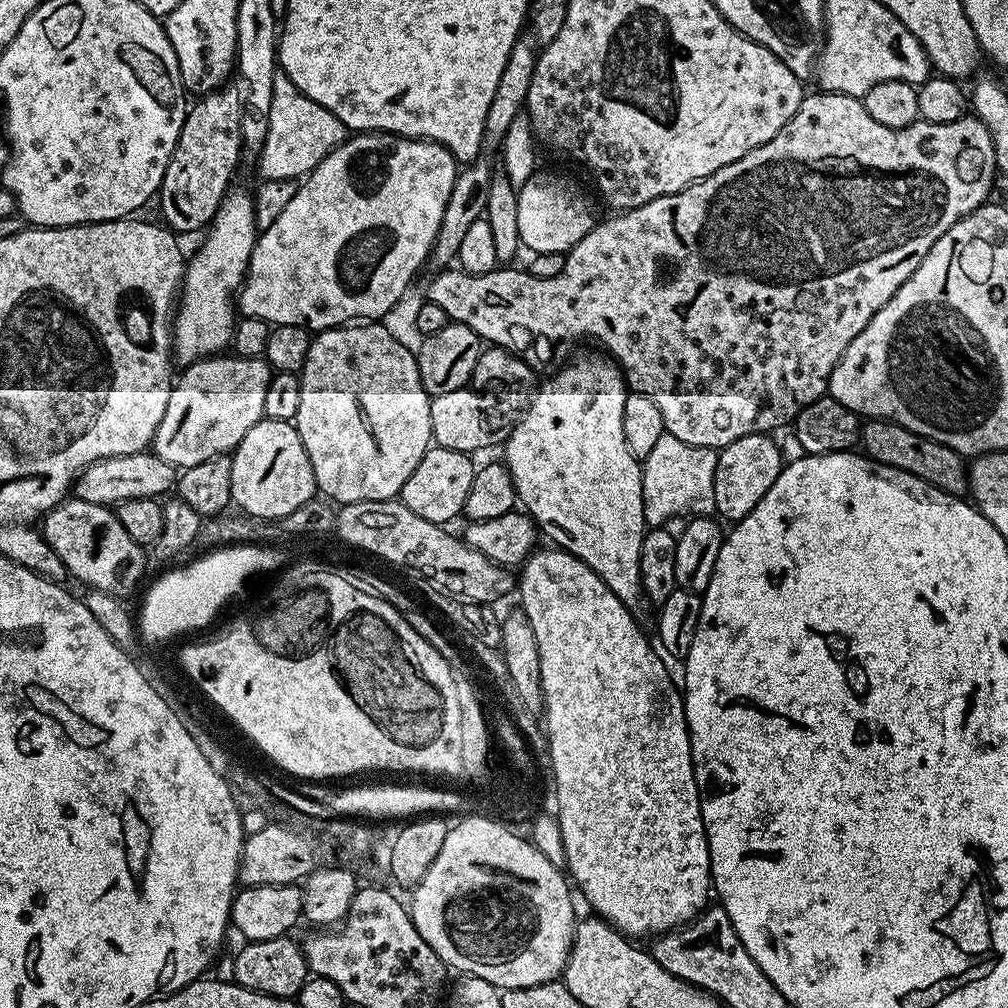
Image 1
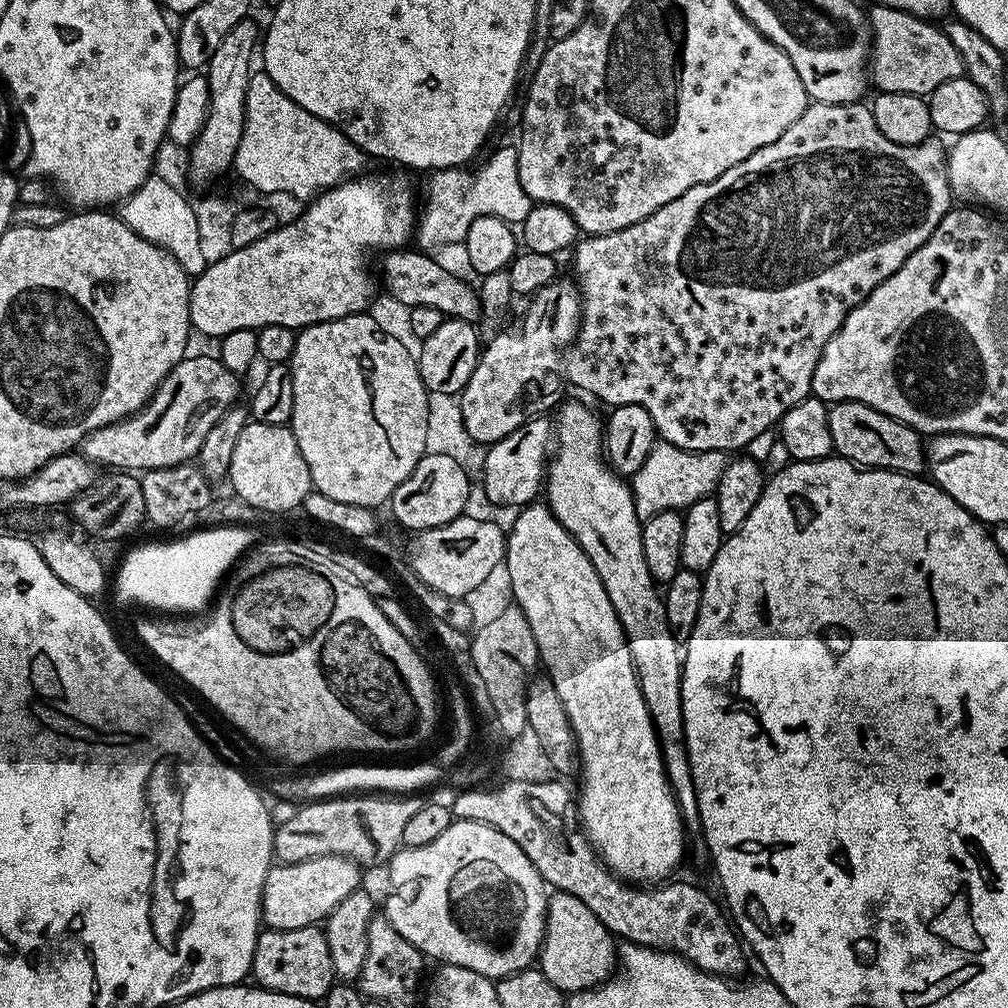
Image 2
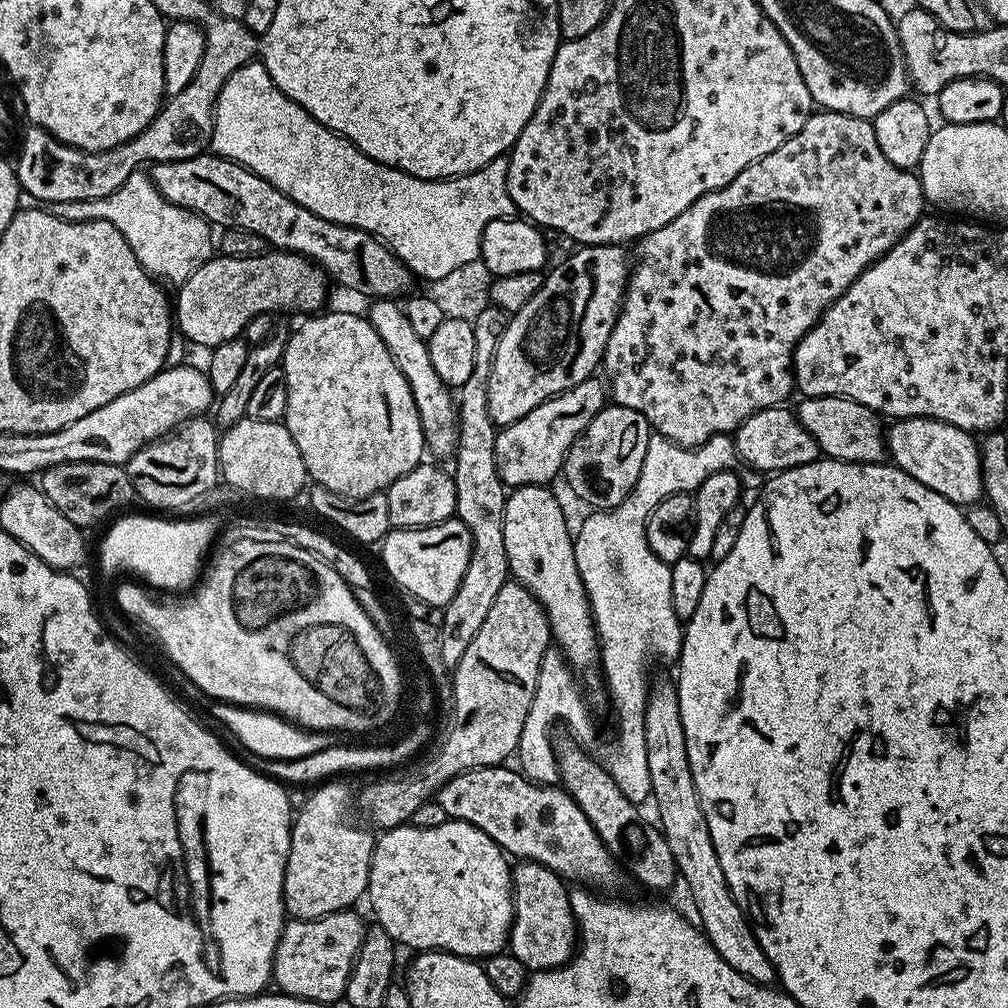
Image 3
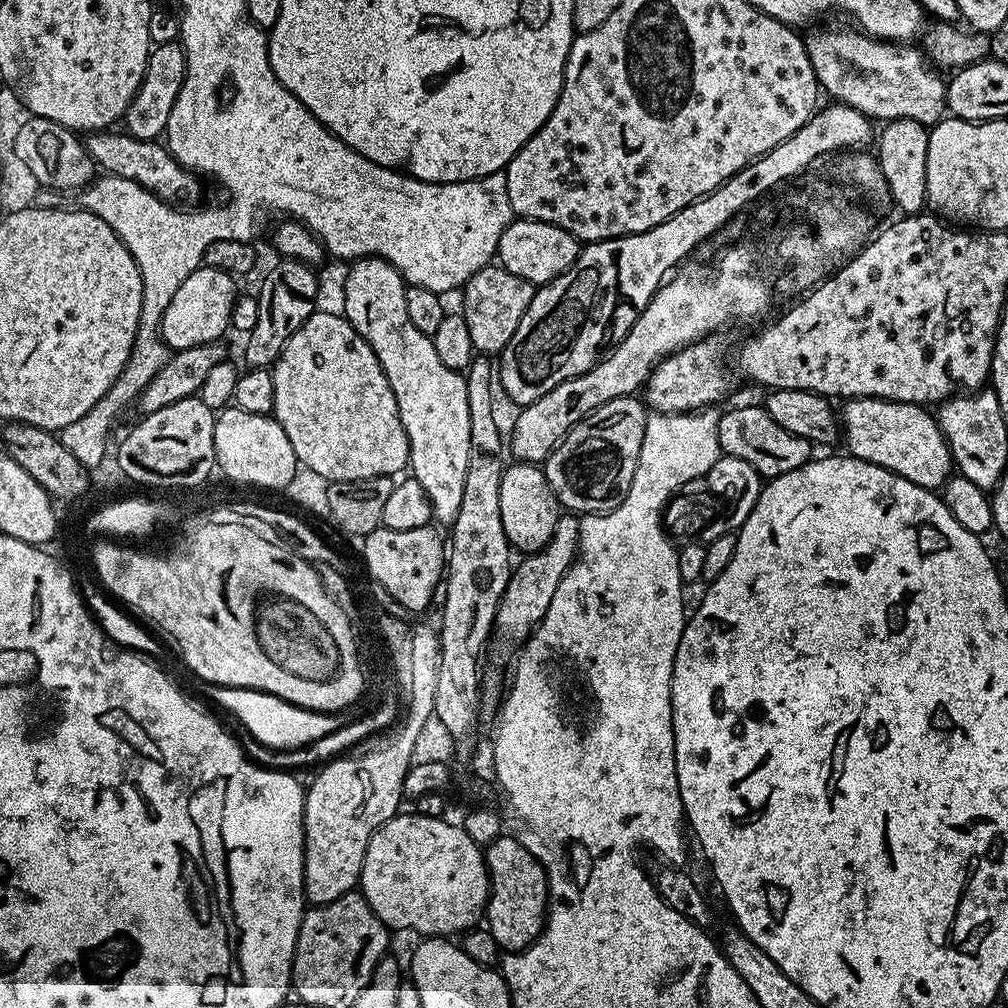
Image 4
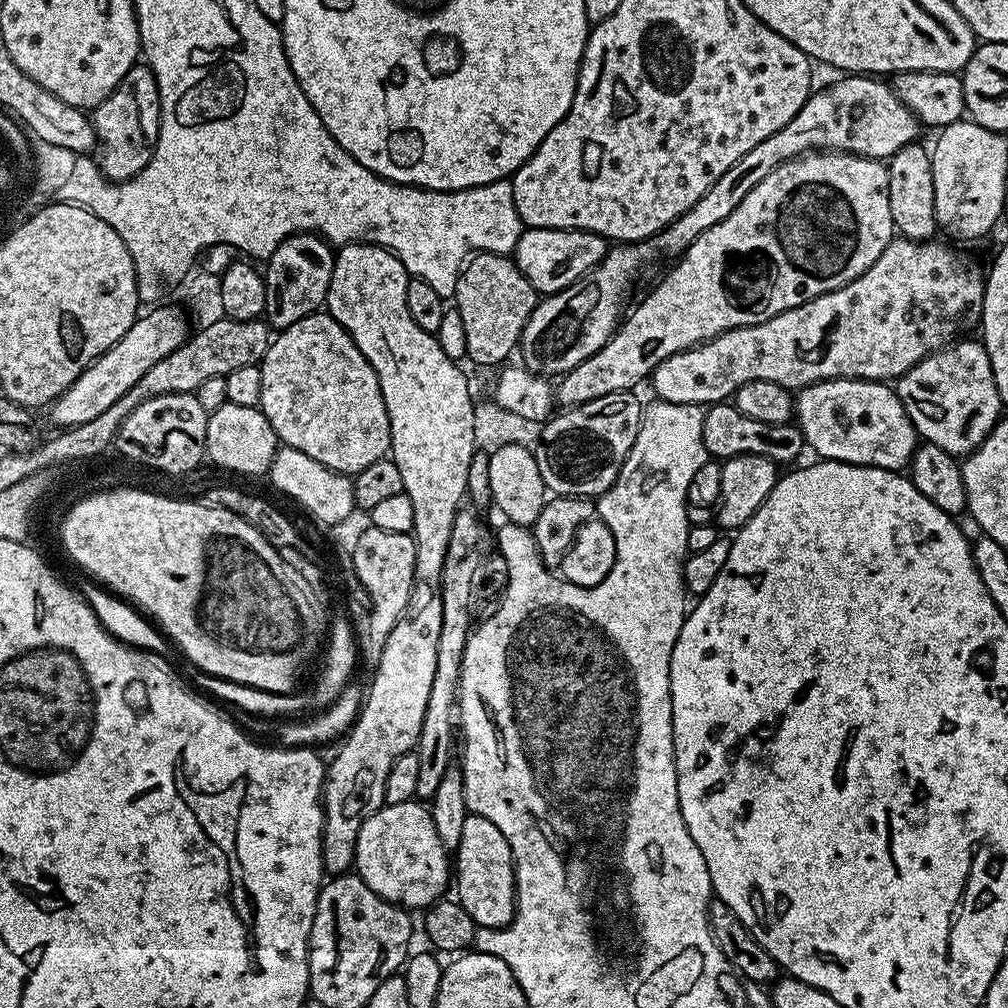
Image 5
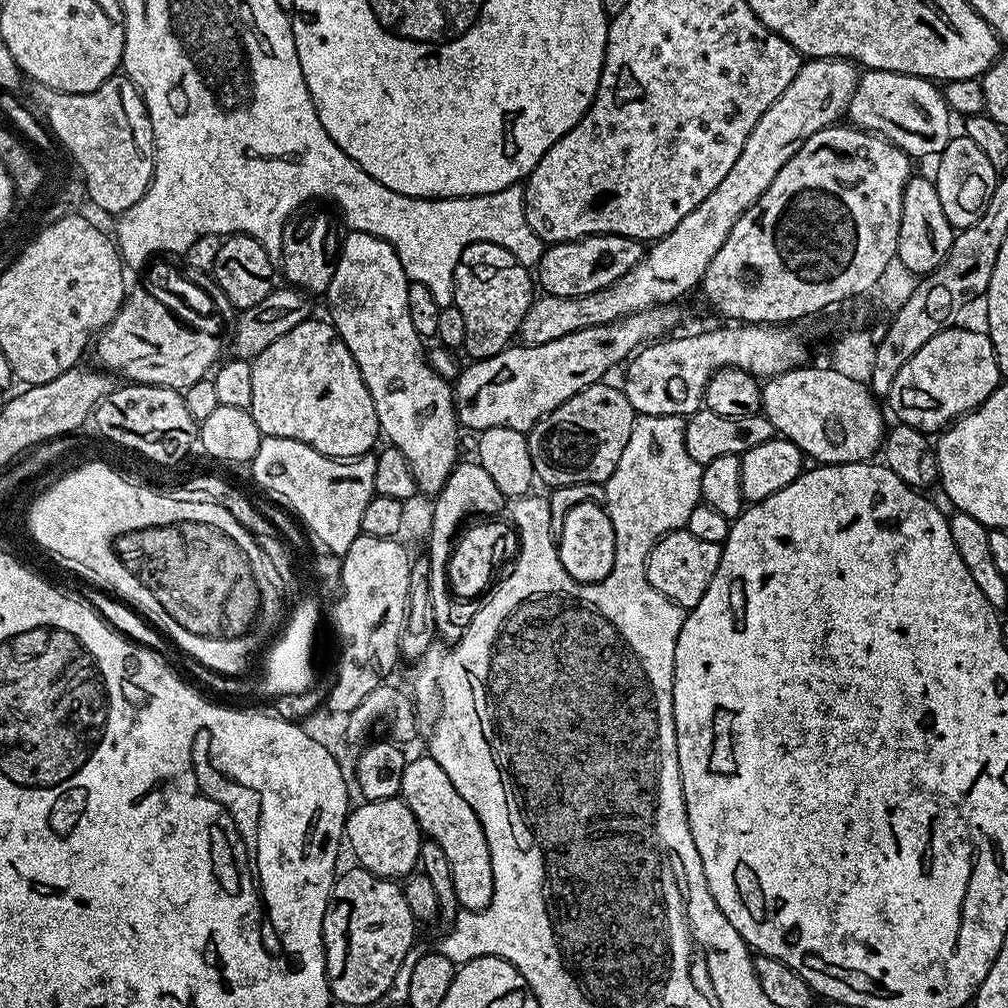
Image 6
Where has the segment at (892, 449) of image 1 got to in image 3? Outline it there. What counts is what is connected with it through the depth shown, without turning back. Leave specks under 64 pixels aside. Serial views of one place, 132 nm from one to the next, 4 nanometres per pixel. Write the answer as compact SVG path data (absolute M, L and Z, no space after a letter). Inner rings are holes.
M810 396L799 401L800 405L795 405L794 411L796 417L800 419L802 422L802 426L804 429L810 433L810 435L814 438L814 442L818 442L818 446L820 447L821 453L825 457L831 458L833 460L845 460L846 462L850 462L851 464L879 464L881 461L885 459L886 456L886 428L885 425L880 425L882 423L881 417L873 410L873 408L867 408L865 404L862 402L854 402L850 398L846 398L845 396Z

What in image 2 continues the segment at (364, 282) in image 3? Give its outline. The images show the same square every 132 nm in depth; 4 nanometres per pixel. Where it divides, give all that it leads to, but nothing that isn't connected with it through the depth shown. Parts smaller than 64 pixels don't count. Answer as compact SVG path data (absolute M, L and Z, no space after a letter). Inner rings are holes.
M393 250L391 252L383 253L383 256L382 256L382 260L384 260L384 284L383 284L383 280L382 280L383 291L385 288L385 290L388 291L389 294L392 295L393 298L396 299L398 303L404 304L403 307L405 309L417 308L418 306L434 306L446 318L467 320L469 322L475 321L475 319L477 319L477 317L480 316L480 297L474 291L473 285L471 283L469 283L469 281L459 280L458 278L454 277L453 274L448 274L445 272L445 270L442 270L441 266L438 266L438 262L436 261L435 255L425 254L423 251L420 251L420 250L415 250L416 252L408 252L408 251L409 250Z

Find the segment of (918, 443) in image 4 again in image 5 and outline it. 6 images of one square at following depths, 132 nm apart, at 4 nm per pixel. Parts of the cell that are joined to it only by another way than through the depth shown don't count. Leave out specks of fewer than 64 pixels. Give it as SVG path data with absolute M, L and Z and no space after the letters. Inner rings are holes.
M823 380L817 384L811 384L808 388L799 389L794 400L794 420L798 425L800 433L804 435L804 443L809 449L813 448L817 457L825 460L841 460L844 464L865 464L867 468L890 468L893 470L904 470L911 465L912 455L918 447L918 435L907 412L904 409L895 387L878 380Z

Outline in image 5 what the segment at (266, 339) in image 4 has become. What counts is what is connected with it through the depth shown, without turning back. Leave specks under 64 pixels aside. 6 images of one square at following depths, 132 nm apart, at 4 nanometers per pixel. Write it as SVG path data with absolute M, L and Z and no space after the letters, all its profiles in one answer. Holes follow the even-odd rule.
M297 232L295 236L287 236L278 246L278 250L274 250L274 254L268 257L266 261L268 269L265 267L262 272L266 286L264 316L267 323L273 329L283 330L294 326L294 322L306 318L312 312L321 311L328 298L328 287L335 261L333 245L329 244L323 236L318 236L315 232Z

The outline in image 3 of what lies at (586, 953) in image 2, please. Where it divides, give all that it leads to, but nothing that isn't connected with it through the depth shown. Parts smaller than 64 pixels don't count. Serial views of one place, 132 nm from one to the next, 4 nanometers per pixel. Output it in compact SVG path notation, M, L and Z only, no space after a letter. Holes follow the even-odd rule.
M533 860L517 863L512 868L512 905L514 914L512 915L510 951L514 958L518 958L518 962L522 962L522 966L528 968L529 973L560 968L571 961L578 947L578 929L572 913L569 885L558 873Z

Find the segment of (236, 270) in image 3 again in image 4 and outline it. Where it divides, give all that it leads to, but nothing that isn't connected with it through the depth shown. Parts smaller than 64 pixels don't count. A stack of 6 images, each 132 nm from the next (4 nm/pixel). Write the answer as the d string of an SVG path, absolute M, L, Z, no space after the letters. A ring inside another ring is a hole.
M201 266L178 286L178 294L174 294L170 306L166 306L166 314L161 316L162 326L160 336L169 346L169 349L179 350L193 348L199 344L214 344L221 339L220 335L230 328L232 307L237 302L237 281L231 272L223 272L217 268Z

